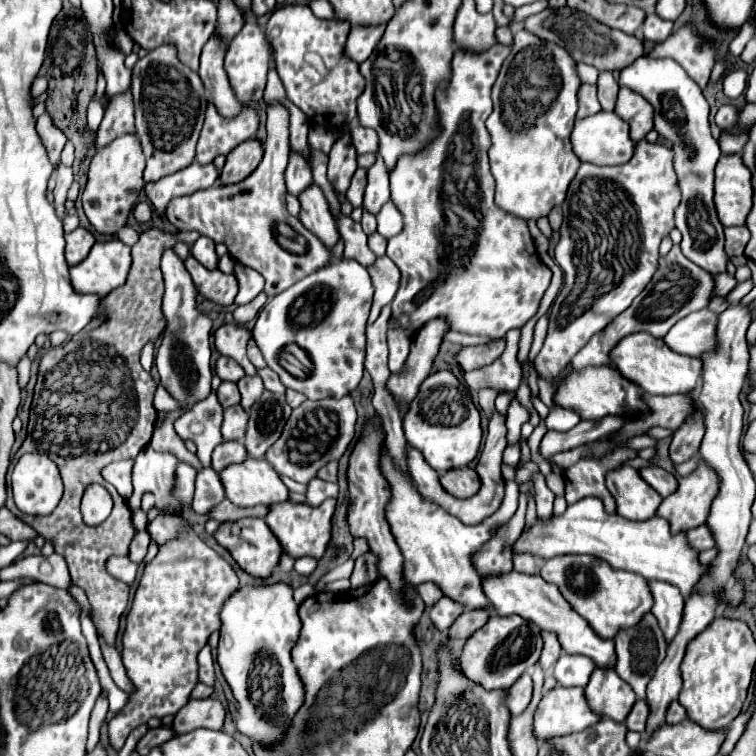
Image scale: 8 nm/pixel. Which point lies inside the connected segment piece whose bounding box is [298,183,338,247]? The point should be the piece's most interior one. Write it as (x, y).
(314, 213)

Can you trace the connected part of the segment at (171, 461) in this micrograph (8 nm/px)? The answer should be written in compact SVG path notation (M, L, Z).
M146 447L134 461L134 493L128 499L132 509L140 507L142 493L150 491L156 495L156 507L166 507L168 515L180 517L180 507L172 497L176 487L176 467L178 459L170 453L158 453L152 447Z

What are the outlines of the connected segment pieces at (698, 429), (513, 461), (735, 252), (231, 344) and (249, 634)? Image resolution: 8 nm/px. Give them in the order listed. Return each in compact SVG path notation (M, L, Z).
M702 407L680 427L680 431L674 433L674 439L670 443L670 459L674 465L688 461L692 455L698 453L700 443L704 437L704 413Z
M508 445L504 451L504 463L510 467L516 467L520 461L520 447L518 445Z
M728 227L724 229L726 233L726 243L724 243L724 249L726 249L726 255L728 257L740 257L744 255L744 247L750 239L750 231L748 227Z
M222 325L218 331L216 331L216 349L226 355L226 357L232 357L236 359L246 375L256 375L256 367L248 361L248 355L246 355L246 345L248 341L252 339L252 331L242 327L242 325Z
M260 581L240 587L224 601L220 611L222 627L216 659L238 701L236 727L254 743L278 741L304 701L304 687L290 659L300 631L298 605L292 595L292 585L284 581Z

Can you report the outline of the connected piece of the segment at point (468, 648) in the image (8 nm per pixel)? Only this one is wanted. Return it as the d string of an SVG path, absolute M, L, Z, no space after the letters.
M492 615L488 623L482 629L478 629L460 649L458 665L464 677L484 687L486 691L508 689L526 669L530 669L538 661L540 647L542 639L538 625L522 619L520 615L508 615L508 617Z

